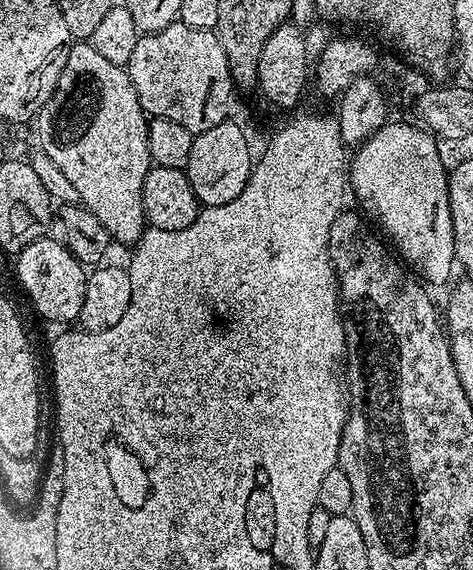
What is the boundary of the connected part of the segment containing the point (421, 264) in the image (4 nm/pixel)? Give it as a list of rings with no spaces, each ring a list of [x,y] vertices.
[[[389,121],[379,127],[366,142],[355,148],[353,155],[356,156],[353,159],[351,156],[350,159],[350,191],[360,198],[365,211],[363,214],[383,232],[386,239],[388,234],[387,242],[395,248],[399,258],[405,264],[412,263],[411,270],[425,284],[433,285],[432,283],[446,282],[452,275],[452,267],[457,266],[454,225],[450,217],[450,197],[448,196],[449,172],[446,167],[444,171],[440,151],[436,148],[437,140],[423,126],[415,126]]]

